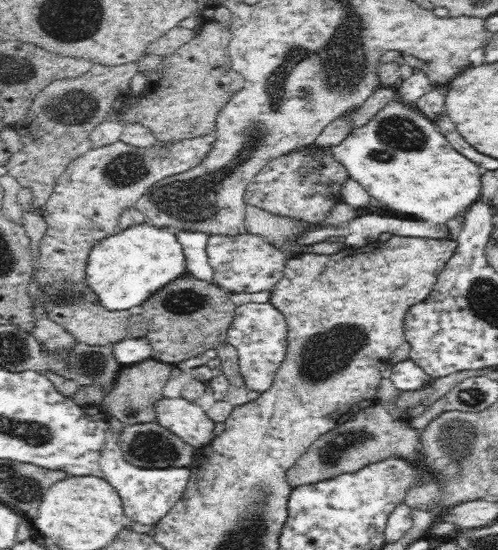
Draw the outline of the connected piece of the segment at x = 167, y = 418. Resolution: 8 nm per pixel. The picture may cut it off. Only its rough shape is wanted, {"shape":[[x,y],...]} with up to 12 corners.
{"shape":[[162,397],[156,421],[200,449],[214,422],[196,404]]}

